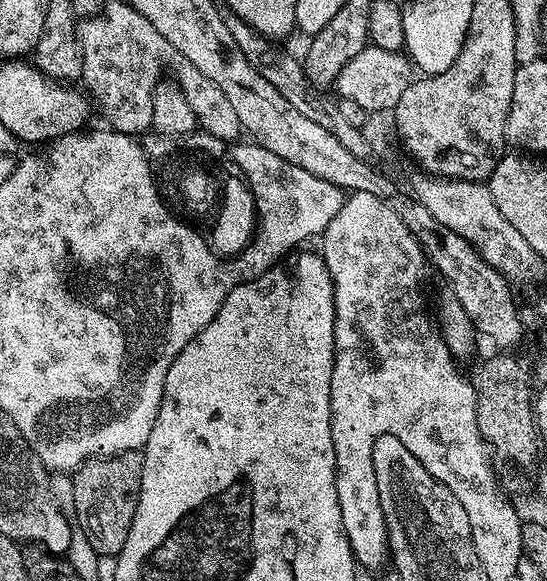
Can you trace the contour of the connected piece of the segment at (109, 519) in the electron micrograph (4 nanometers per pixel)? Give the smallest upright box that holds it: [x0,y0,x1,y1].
[71,452,143,556]

